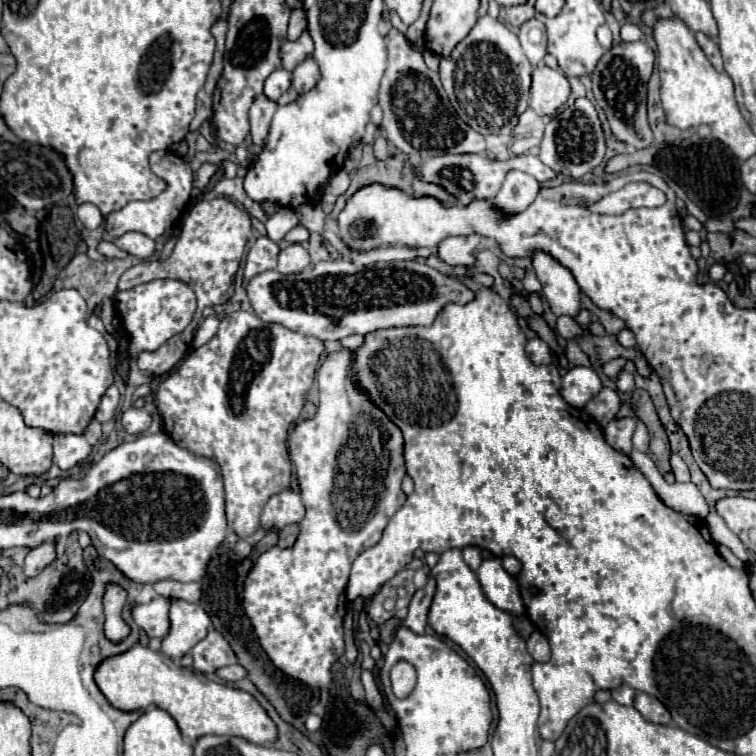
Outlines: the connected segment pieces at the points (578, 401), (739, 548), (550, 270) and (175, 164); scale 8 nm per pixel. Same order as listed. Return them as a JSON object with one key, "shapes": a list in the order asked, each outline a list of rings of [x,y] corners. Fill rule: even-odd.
{"shapes":[[[[574,367],[562,377],[562,397],[572,407],[584,407],[600,389],[602,381],[592,367]]],[[[710,513],[706,517],[706,523],[708,523],[708,529],[710,529],[710,535],[712,535],[712,541],[714,543],[720,543],[720,545],[726,545],[740,561],[744,561],[746,565],[750,563],[750,553],[748,549],[742,545],[742,541],[726,527],[724,519],[718,515],[718,513]]],[[[544,251],[532,253],[532,267],[542,283],[550,309],[556,315],[576,315],[580,311],[580,287],[574,275]]],[[[156,151],[150,155],[150,169],[166,181],[166,189],[148,201],[130,201],[122,209],[106,215],[106,231],[116,239],[128,231],[140,231],[150,239],[158,239],[164,231],[168,231],[174,221],[182,215],[186,203],[190,201],[190,191],[193,189],[194,173],[190,163],[184,157],[178,157],[170,151]]]]}

